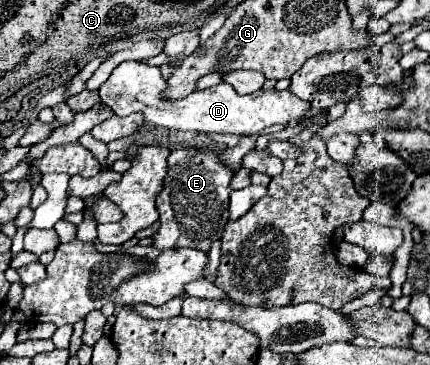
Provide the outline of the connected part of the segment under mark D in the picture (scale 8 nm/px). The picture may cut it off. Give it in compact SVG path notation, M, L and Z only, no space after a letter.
M126 60L120 62L110 78L98 88L100 100L112 108L116 116L128 116L140 112L146 124L162 126L168 130L186 130L186 132L204 132L204 134L258 134L262 128L272 124L298 122L310 110L310 104L294 96L290 90L258 90L248 96L240 96L230 84L218 84L214 88L196 90L182 100L166 100L162 92L166 90L166 80L160 74L158 66L146 62Z

